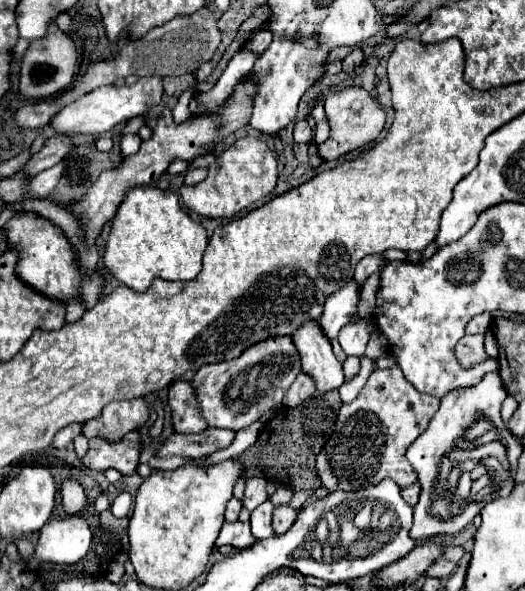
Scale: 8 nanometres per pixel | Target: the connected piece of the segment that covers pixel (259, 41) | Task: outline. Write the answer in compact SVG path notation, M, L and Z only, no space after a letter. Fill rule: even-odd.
M267 26L257 28L257 30L253 32L253 36L251 36L251 48L257 50L259 54L265 52L265 50L269 48L269 44L271 44L271 38L273 38L273 34L271 34L271 30L269 30Z

